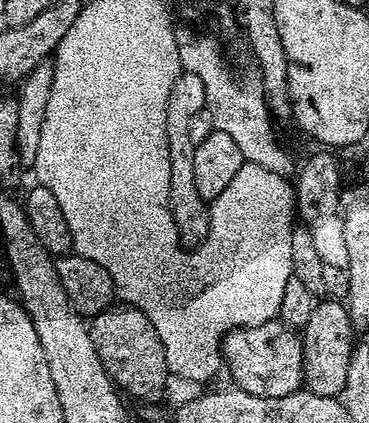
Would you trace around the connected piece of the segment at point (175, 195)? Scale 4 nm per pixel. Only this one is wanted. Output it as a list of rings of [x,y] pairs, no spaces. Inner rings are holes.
[[[181,71],[180,77],[170,90],[170,98],[166,102],[166,142],[170,154],[170,210],[180,231],[181,237],[196,236],[203,238],[208,235],[209,205],[198,194],[194,187],[194,150],[196,145],[189,139],[190,122],[198,110],[206,107],[204,103],[204,87],[196,74]]]

